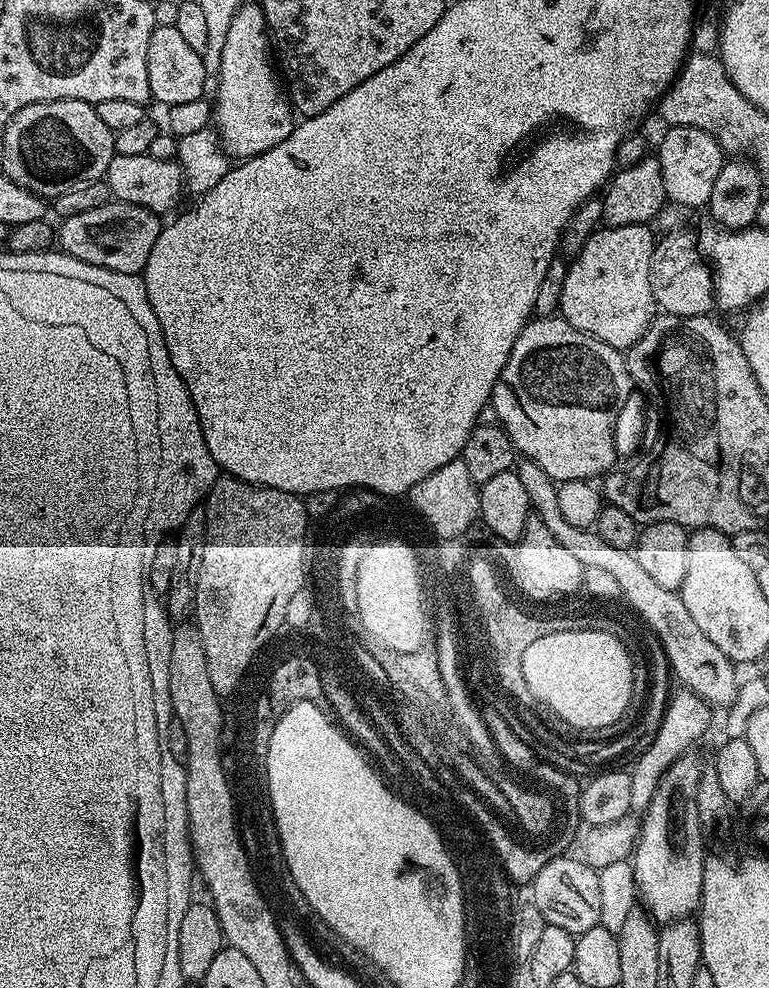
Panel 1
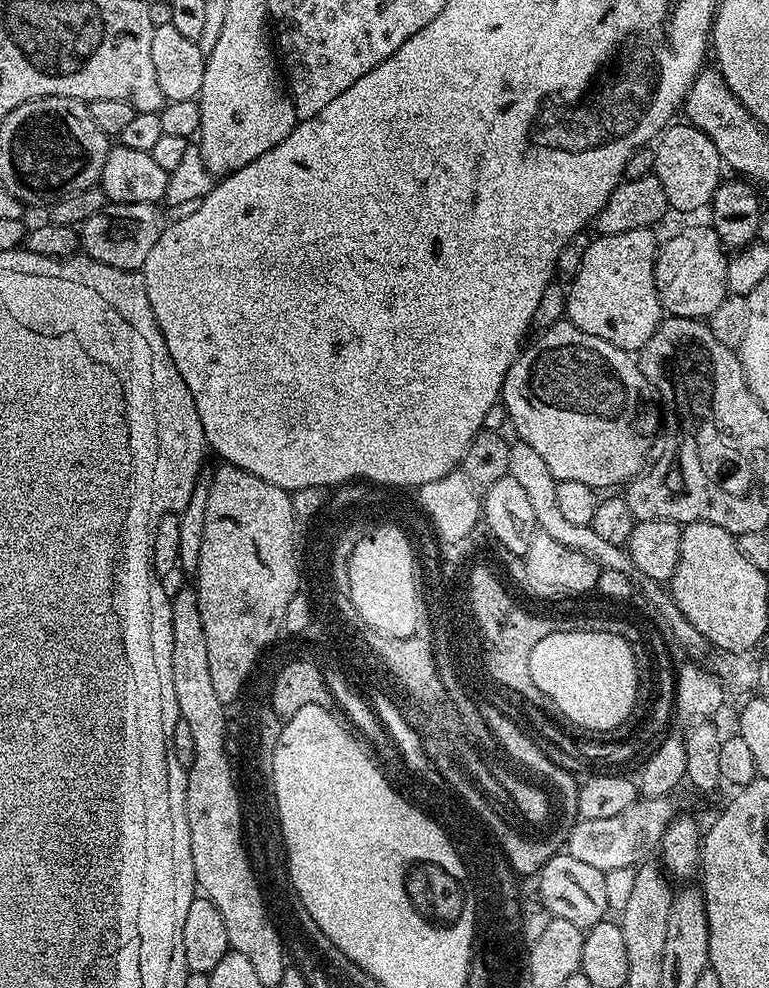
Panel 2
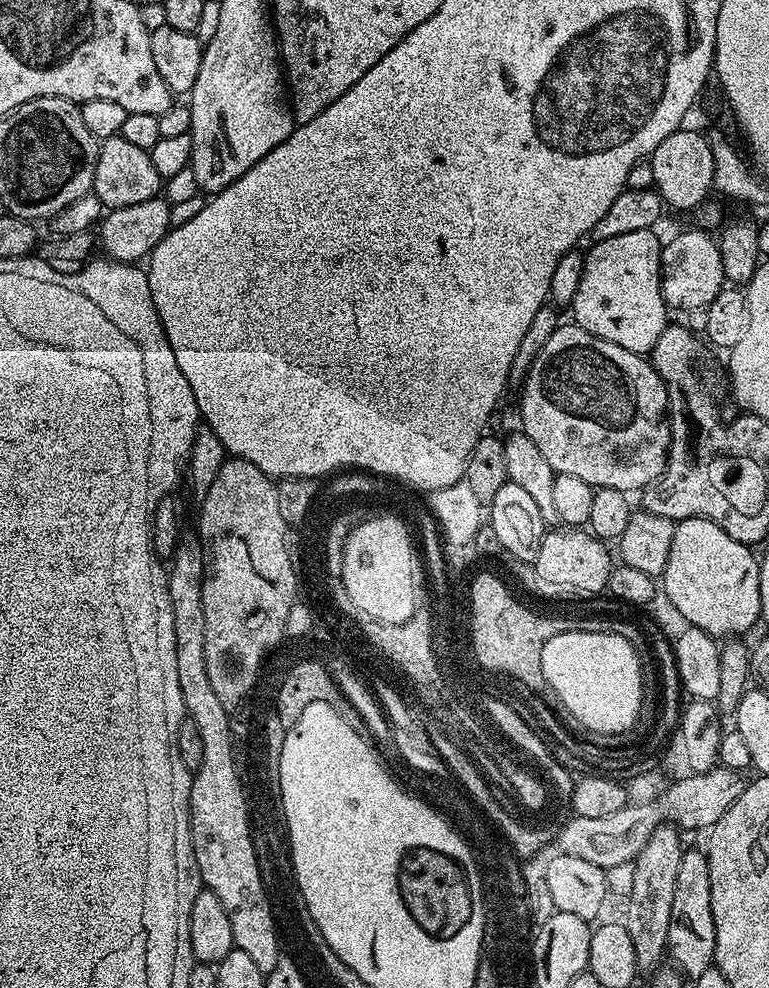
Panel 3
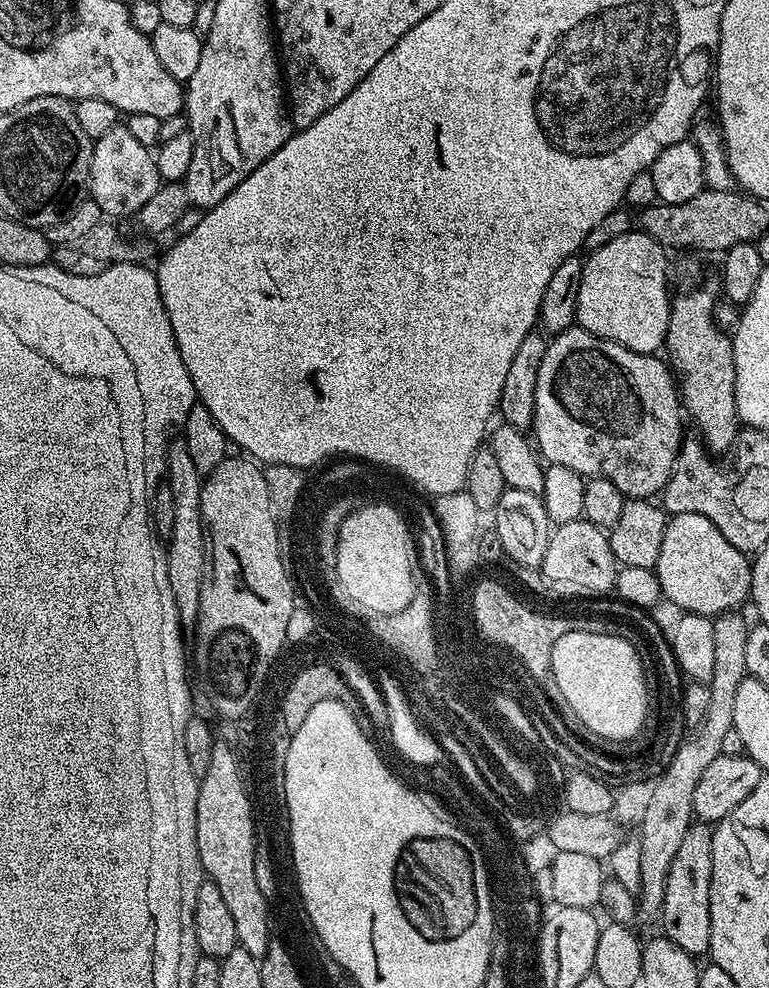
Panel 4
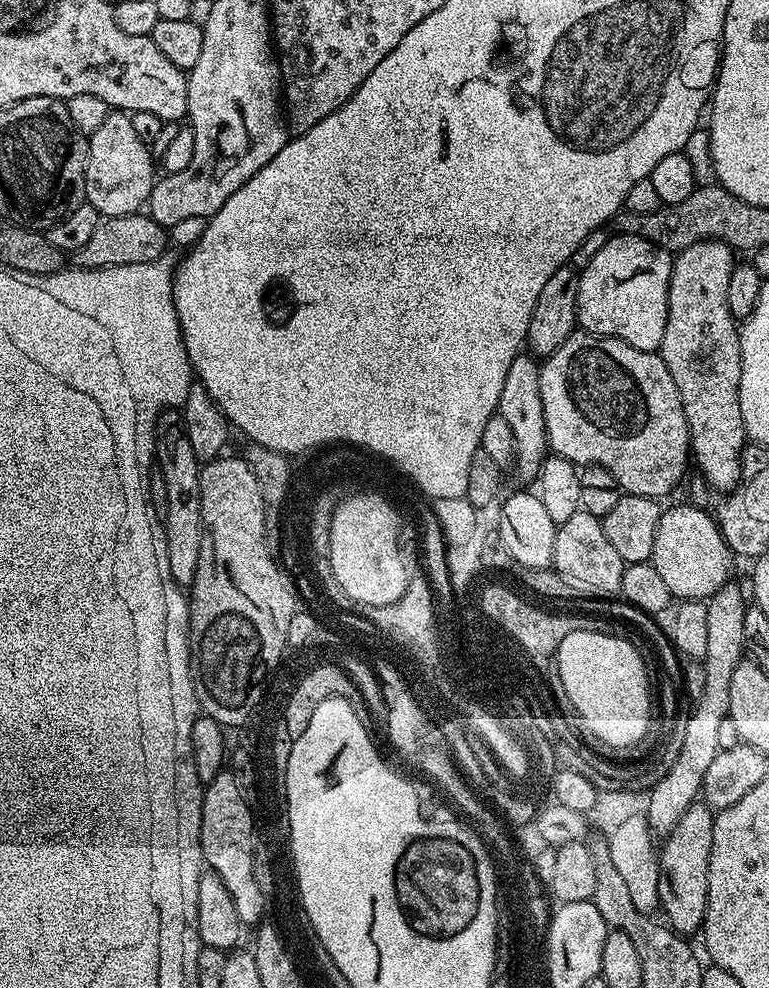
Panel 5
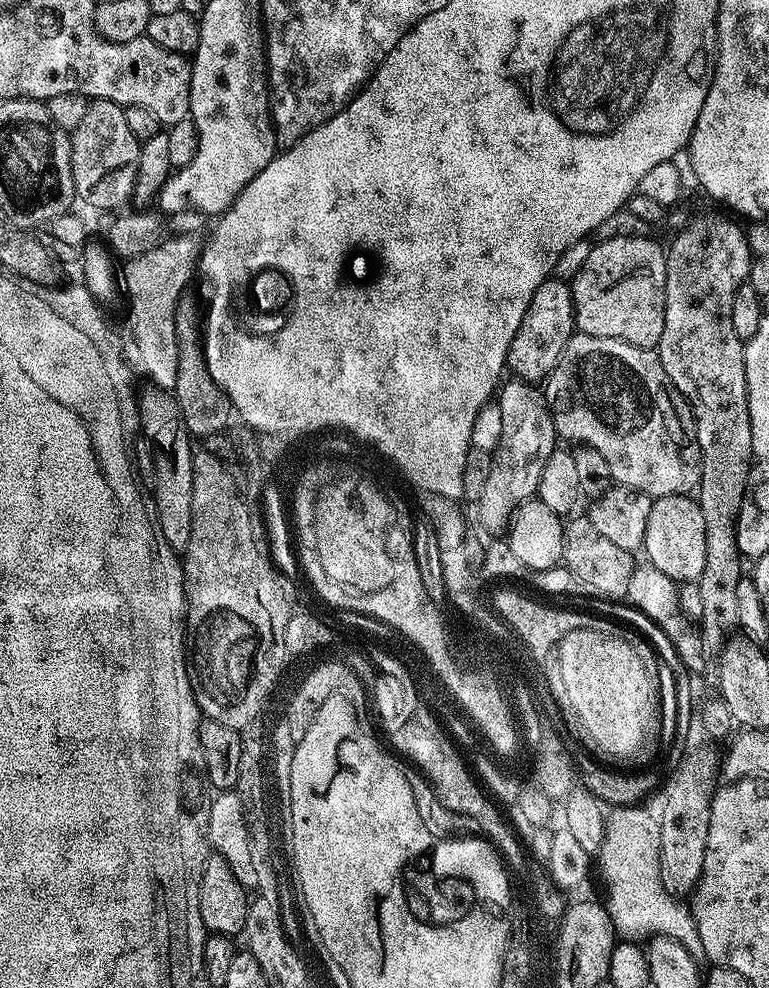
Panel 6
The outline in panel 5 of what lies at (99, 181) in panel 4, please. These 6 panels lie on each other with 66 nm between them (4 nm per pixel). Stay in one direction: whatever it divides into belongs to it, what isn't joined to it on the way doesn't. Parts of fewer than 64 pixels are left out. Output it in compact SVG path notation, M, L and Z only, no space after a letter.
M119 110L109 111L102 126L87 137L88 153L84 171L84 198L101 217L135 216L147 205L152 185L158 179L154 153L138 138L130 115Z

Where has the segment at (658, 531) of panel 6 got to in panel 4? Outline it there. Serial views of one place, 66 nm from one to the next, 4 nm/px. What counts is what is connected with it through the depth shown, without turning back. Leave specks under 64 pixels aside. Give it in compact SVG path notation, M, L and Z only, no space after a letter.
M689 510L669 519L654 571L663 599L680 608L681 613L715 618L721 612L739 609L739 604L747 601L752 591L749 557L730 546L718 526L700 510Z

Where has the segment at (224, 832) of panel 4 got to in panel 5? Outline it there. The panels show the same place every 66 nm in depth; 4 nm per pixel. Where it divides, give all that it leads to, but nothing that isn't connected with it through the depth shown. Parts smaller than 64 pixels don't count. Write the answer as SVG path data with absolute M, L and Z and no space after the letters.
M225 770L218 773L213 780L207 781L202 802L202 830L200 831L204 863L211 871L218 874L218 878L222 878L222 883L238 910L241 925L244 926L248 924L256 926L265 919L266 896L258 888L254 876L252 831L251 810L243 800L242 790L233 773Z

